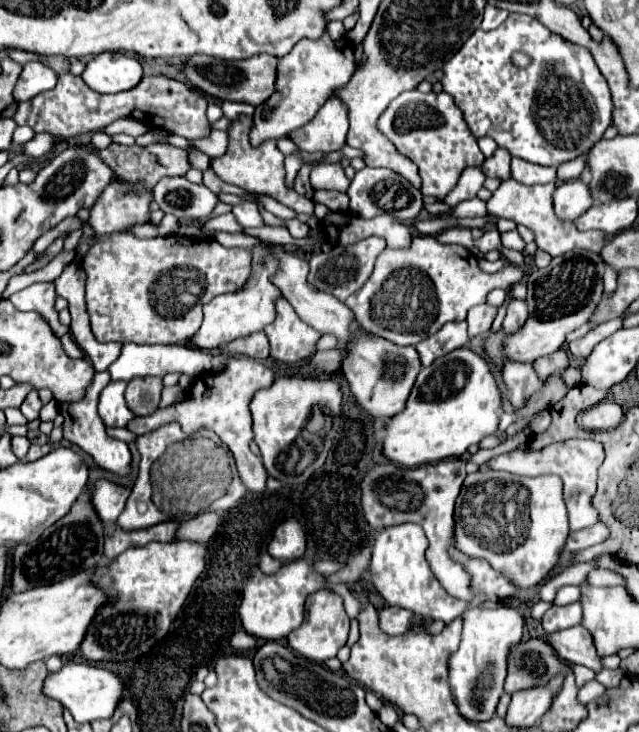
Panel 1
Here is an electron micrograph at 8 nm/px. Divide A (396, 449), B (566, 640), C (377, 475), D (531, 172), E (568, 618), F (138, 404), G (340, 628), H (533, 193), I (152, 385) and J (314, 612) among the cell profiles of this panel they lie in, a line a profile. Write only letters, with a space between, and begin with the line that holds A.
A
B
C
D
E
F I
G J
H

